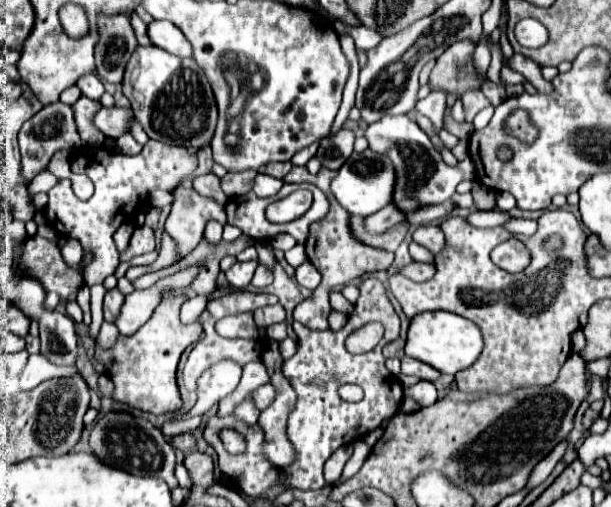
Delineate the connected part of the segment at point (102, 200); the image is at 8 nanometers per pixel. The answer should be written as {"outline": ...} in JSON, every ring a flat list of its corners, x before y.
{"outline":[[147,142,147,146,143,146,143,152,139,152,137,156,125,156,121,152,107,150,103,146,79,148,77,152,73,152,71,172,87,174,95,184,95,192,89,200,79,200,71,190,71,180,63,178,57,182,57,186,53,186,47,192,49,204,45,216,61,236,77,238,83,250,93,252,93,262,85,268,87,286,103,284,103,280,111,276,119,266,119,252,113,242,113,232,135,214,137,206,149,196,151,190,157,188,165,192,173,190,183,182,187,174,195,170,195,166,197,166,195,150,187,150,183,146,171,146,163,142]]}

